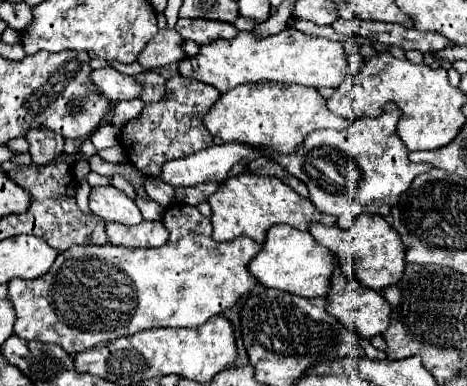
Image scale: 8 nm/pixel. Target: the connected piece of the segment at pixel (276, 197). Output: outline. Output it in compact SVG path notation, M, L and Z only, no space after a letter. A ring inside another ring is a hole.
M244 172L242 176L234 176L222 182L222 188L208 198L212 206L212 238L216 242L230 242L238 236L248 236L258 244L266 242L266 232L274 224L290 224L298 230L308 230L312 222L324 224L324 226L334 226L336 218L330 214L320 212L308 198L298 196L290 186L286 186L278 178L270 176L256 176L250 172Z

